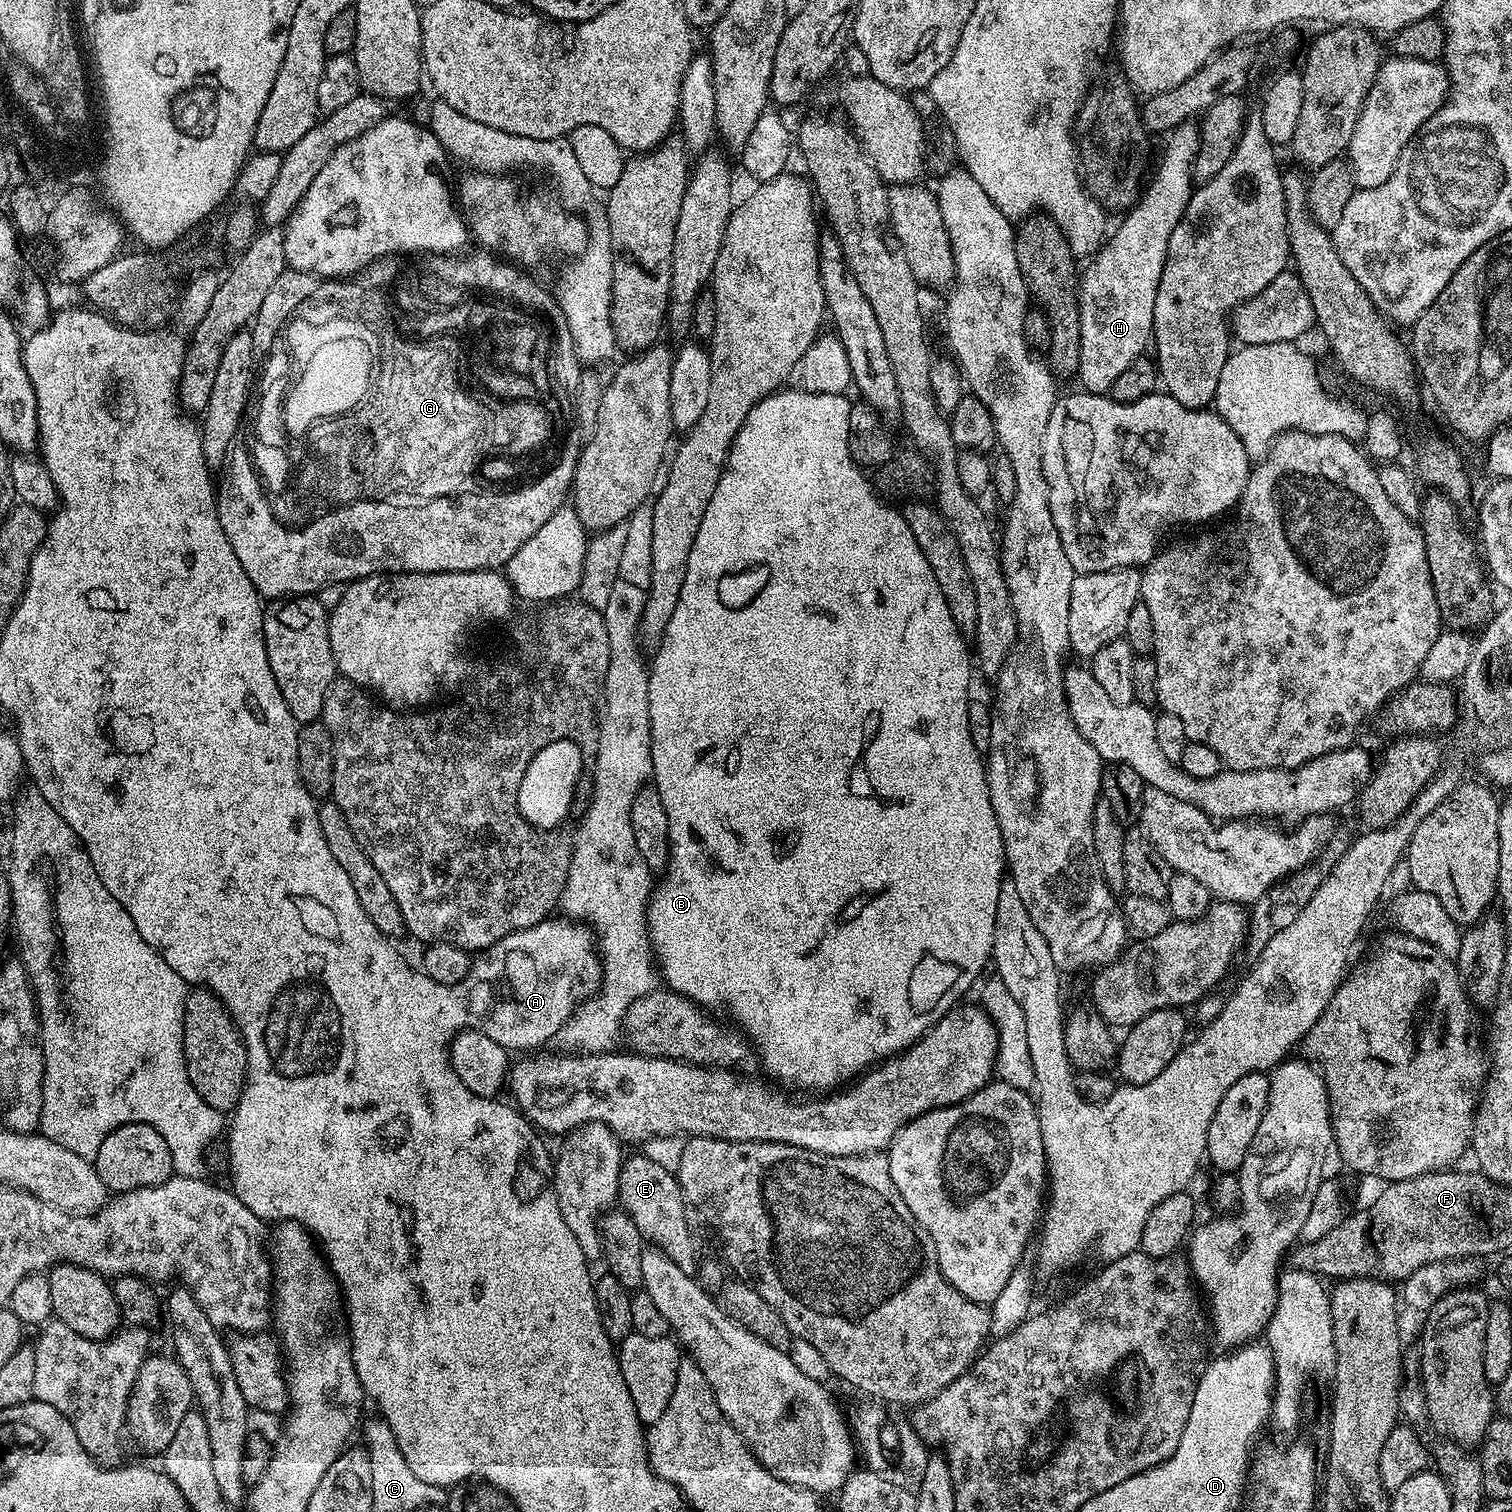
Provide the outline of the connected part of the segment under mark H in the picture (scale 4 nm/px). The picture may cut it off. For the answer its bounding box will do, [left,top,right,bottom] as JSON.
[1078,123,1200,394]

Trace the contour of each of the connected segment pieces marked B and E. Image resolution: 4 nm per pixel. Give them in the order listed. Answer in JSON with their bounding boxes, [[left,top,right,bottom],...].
[[648,390,1006,1094],[618,1154,698,1277]]

